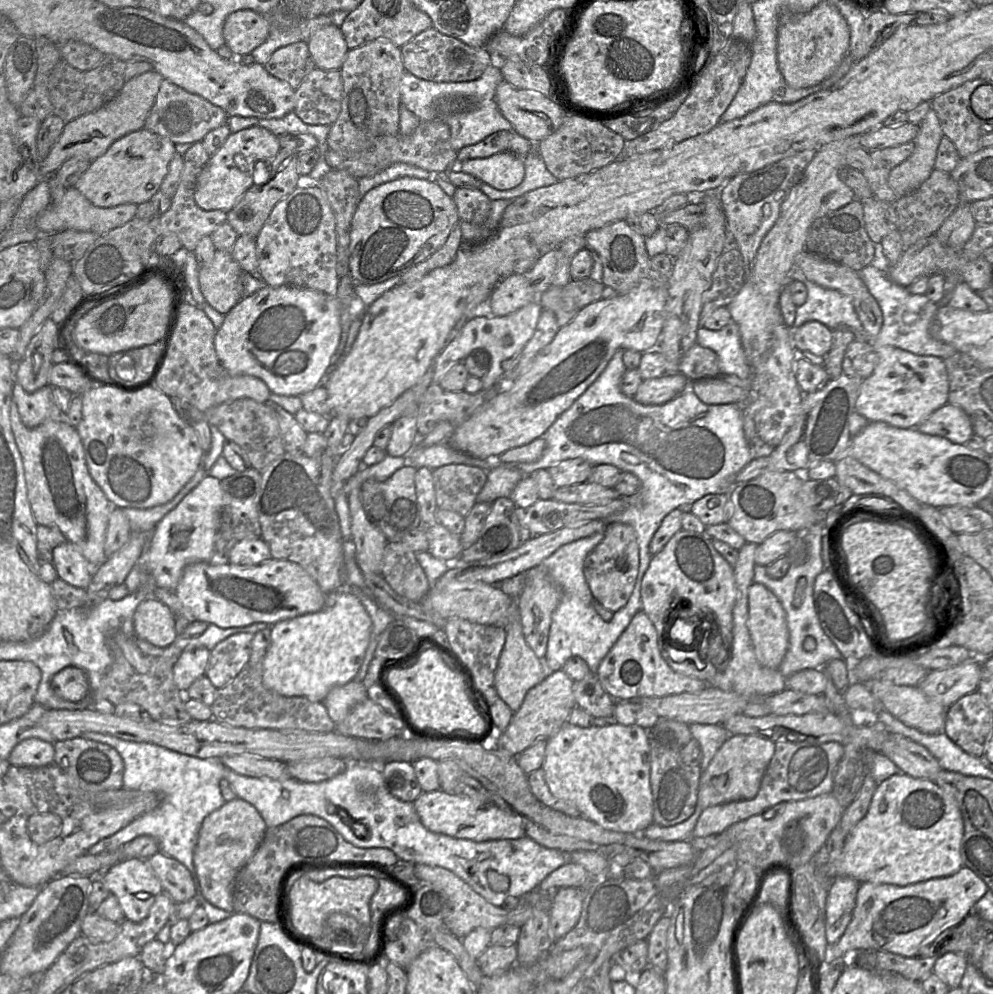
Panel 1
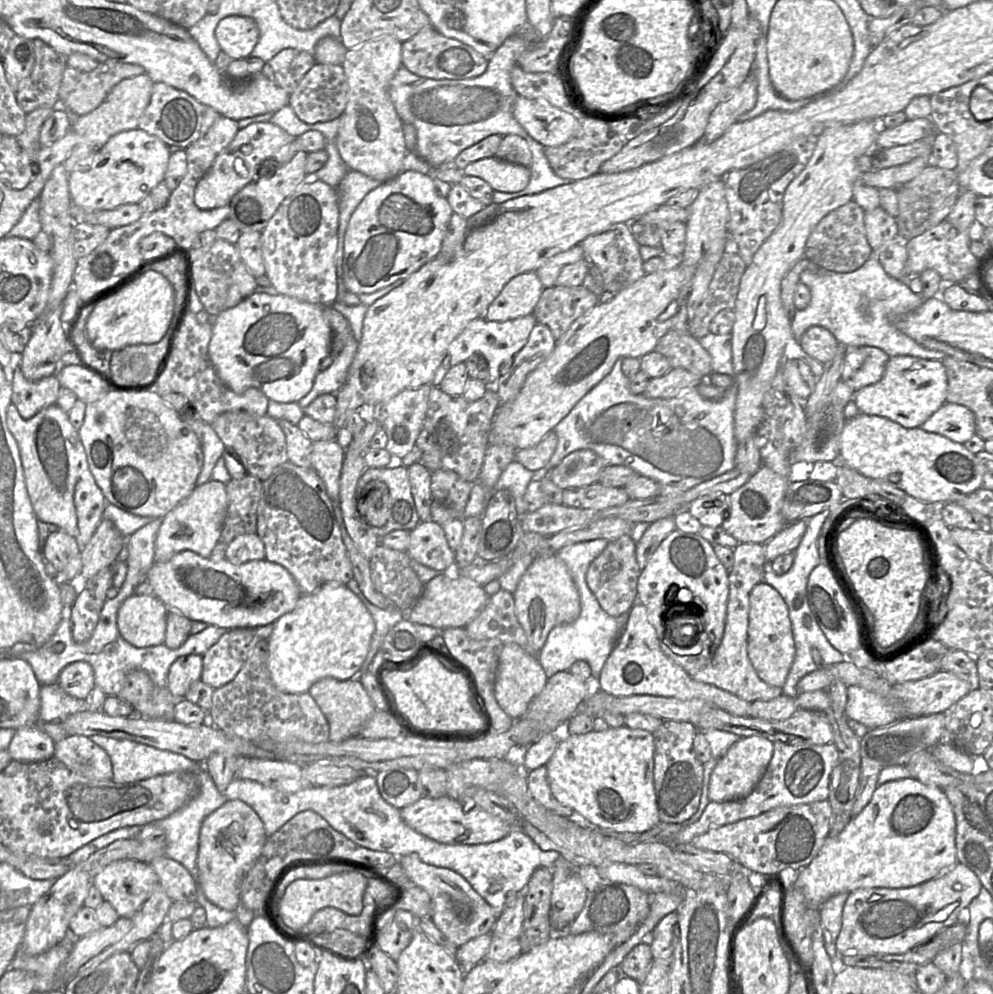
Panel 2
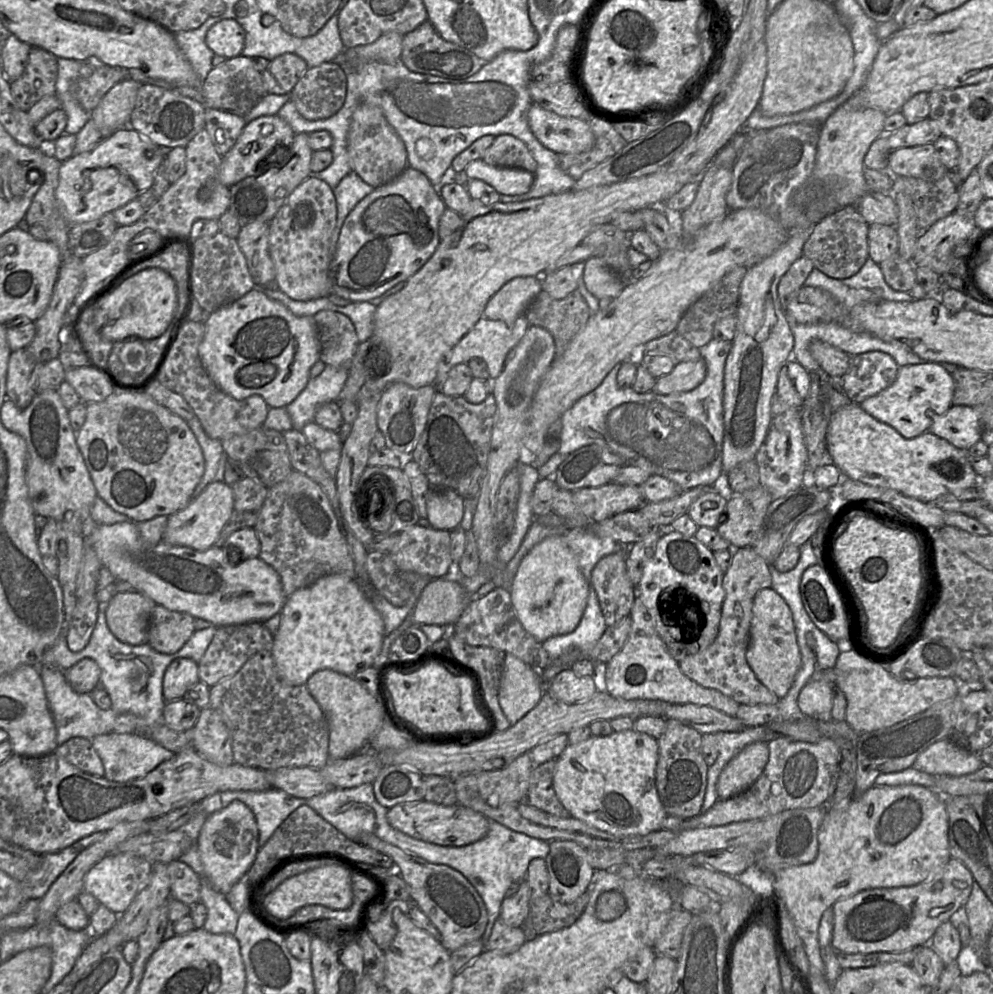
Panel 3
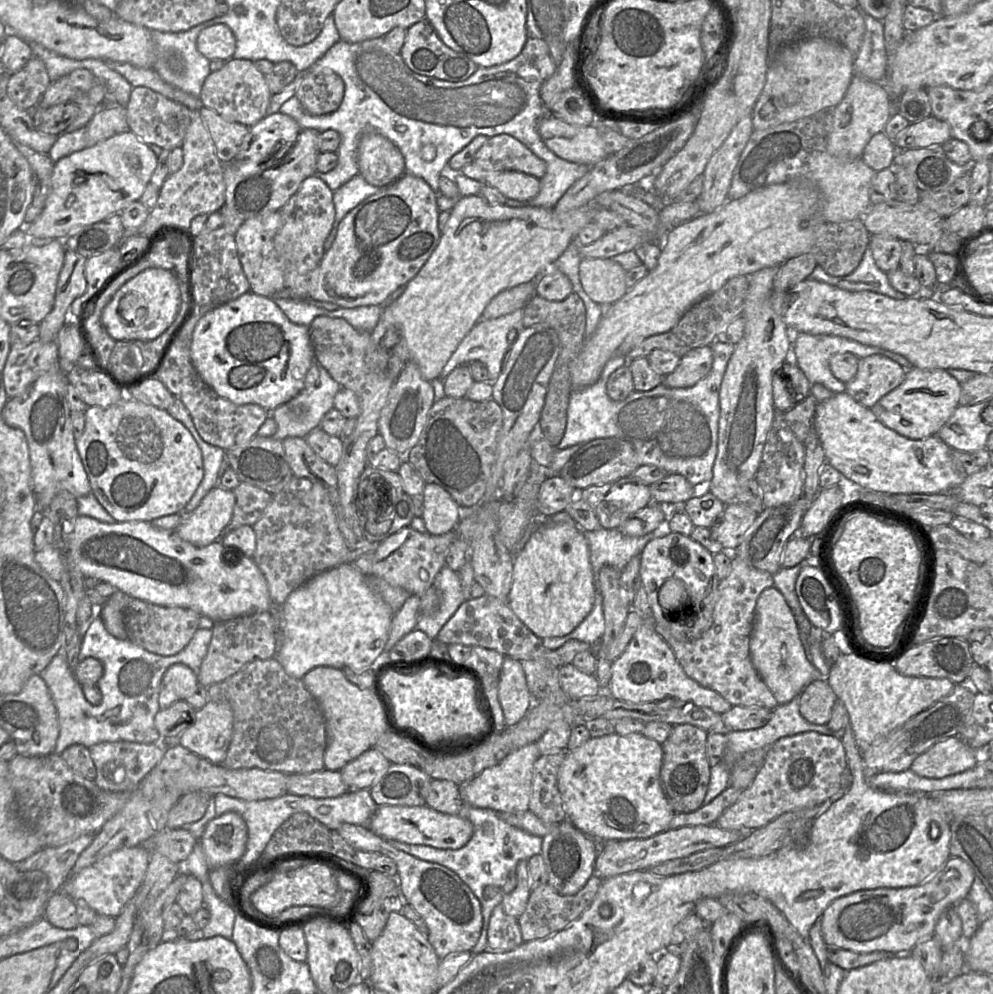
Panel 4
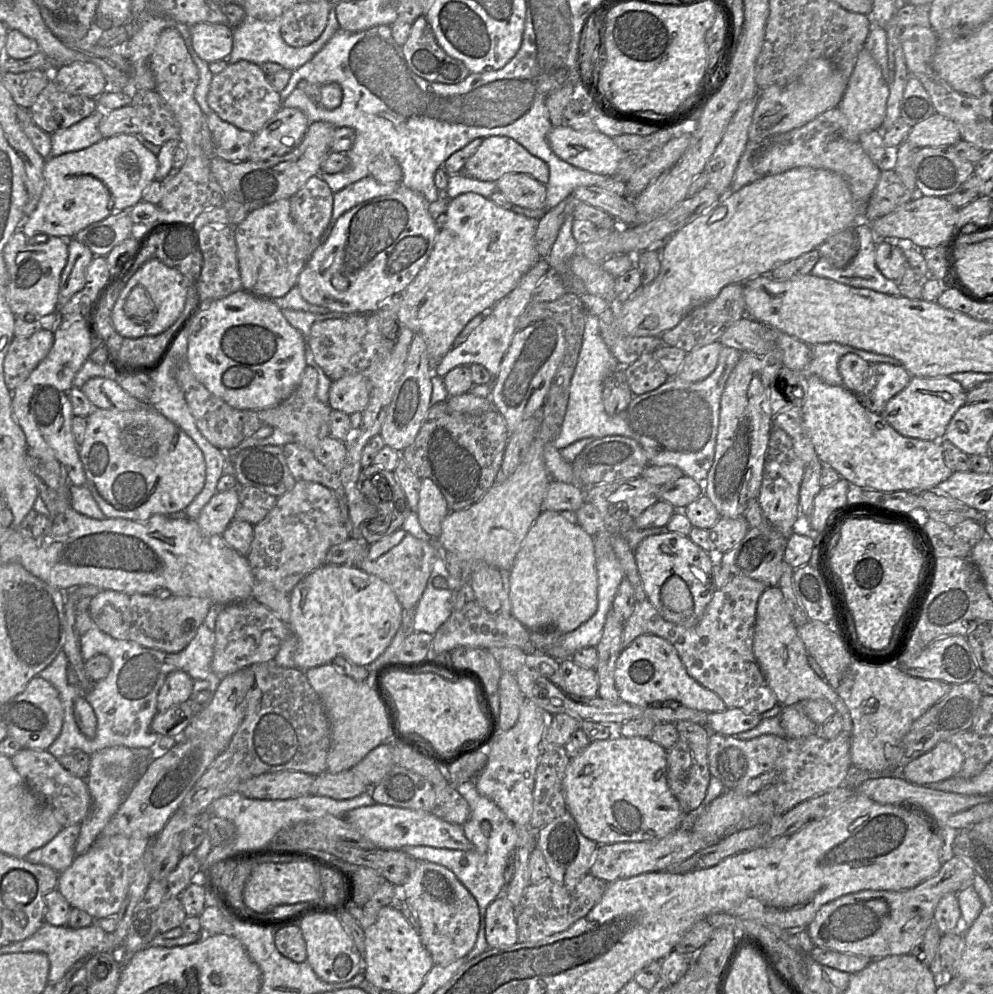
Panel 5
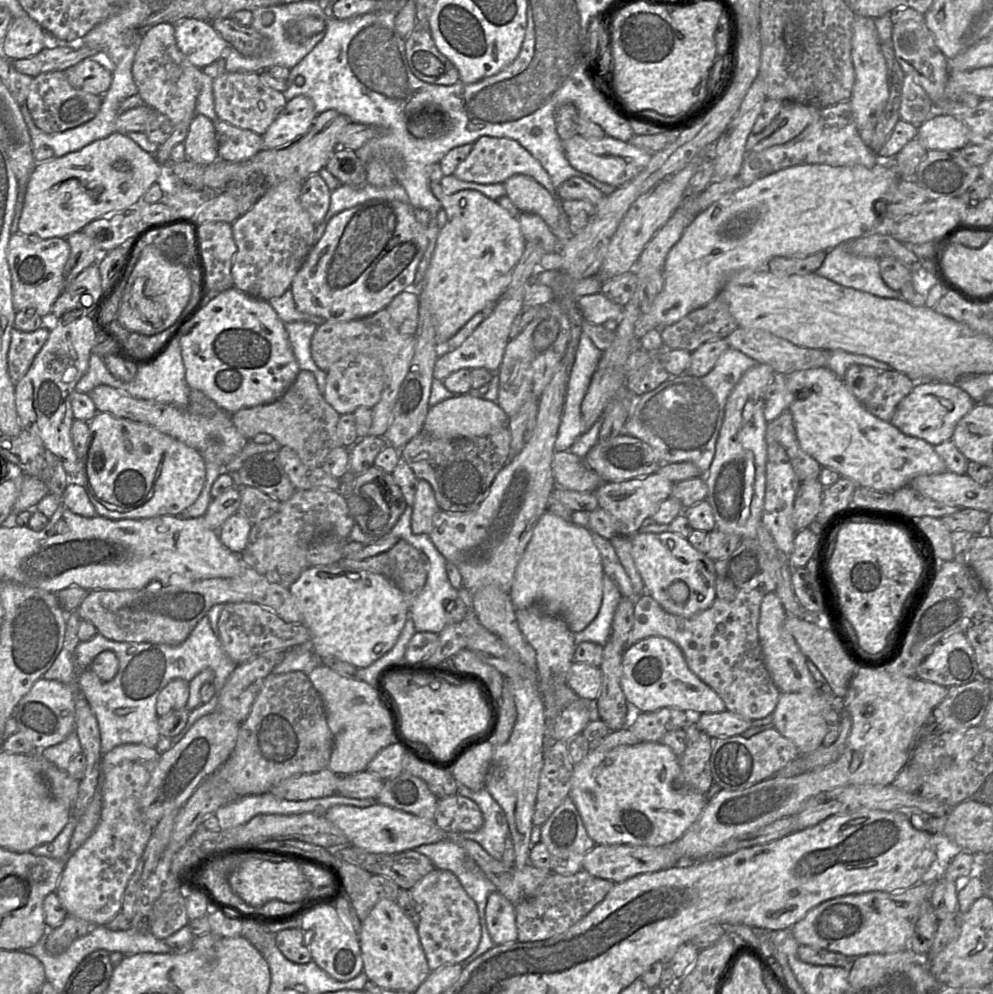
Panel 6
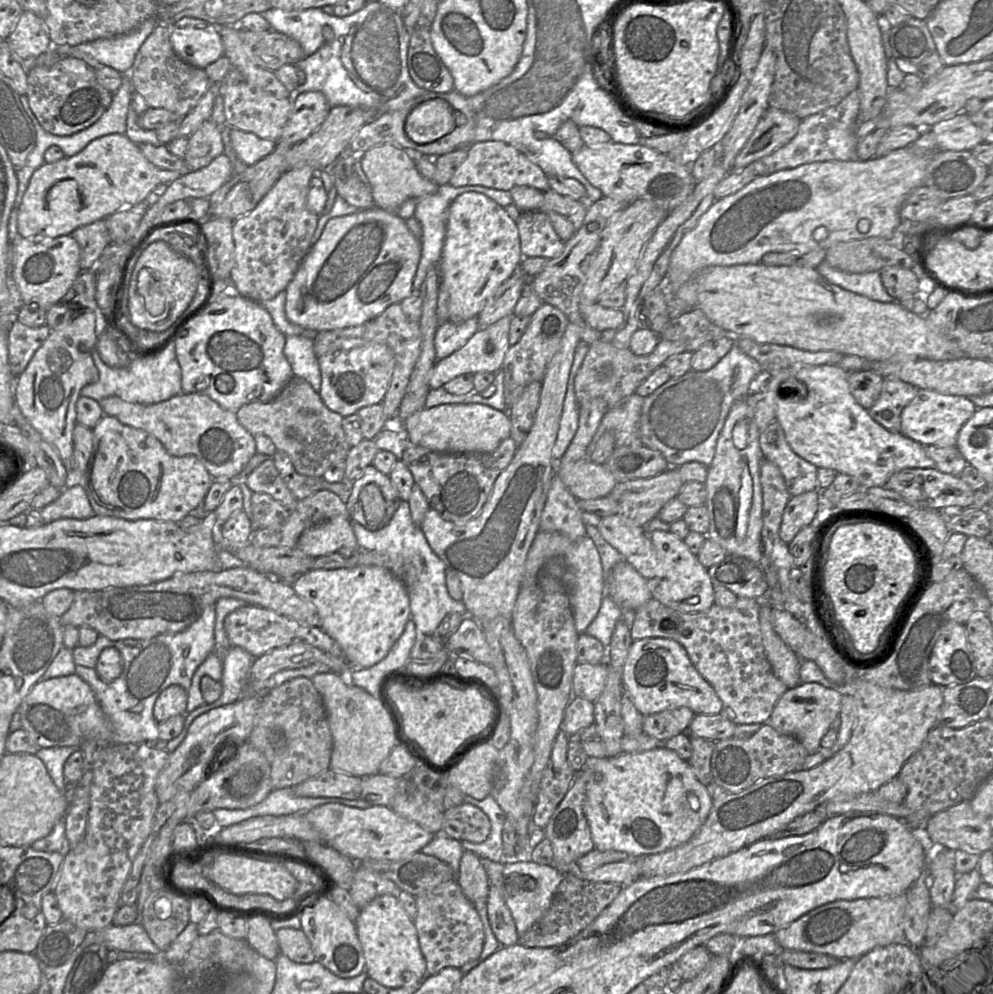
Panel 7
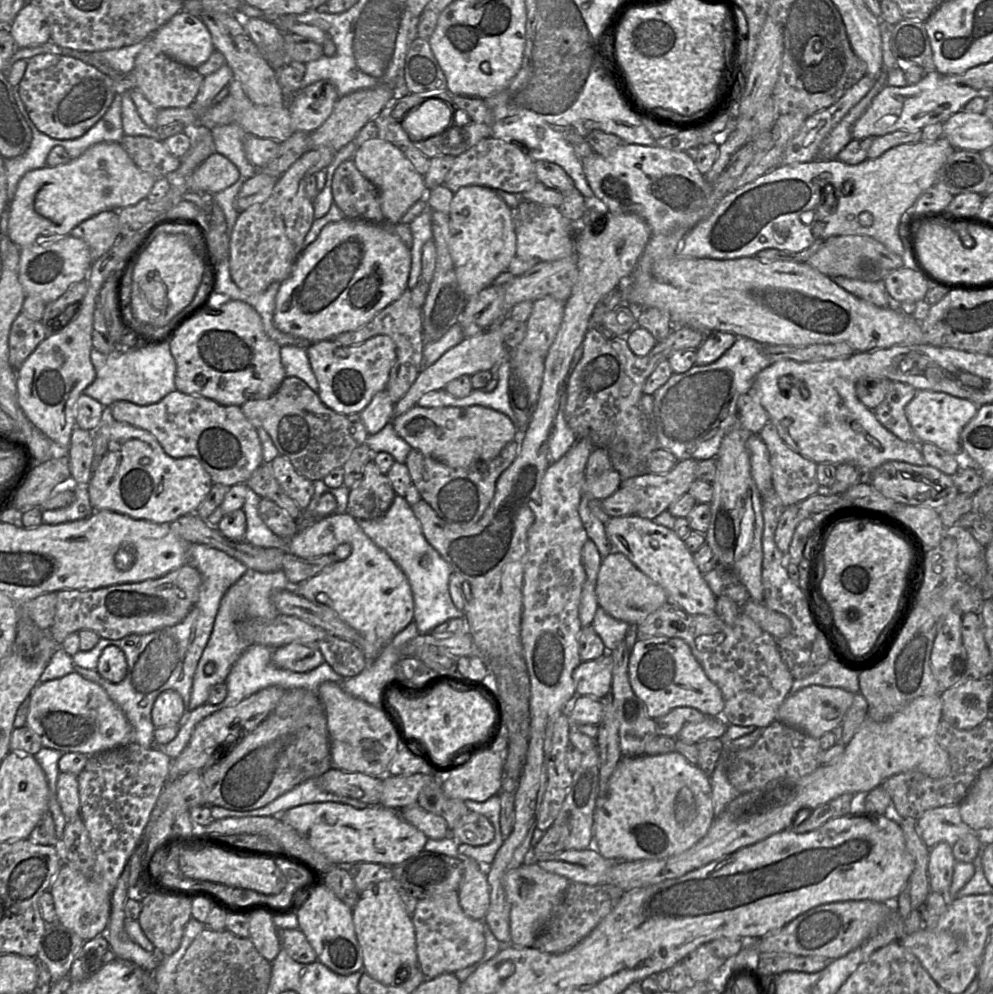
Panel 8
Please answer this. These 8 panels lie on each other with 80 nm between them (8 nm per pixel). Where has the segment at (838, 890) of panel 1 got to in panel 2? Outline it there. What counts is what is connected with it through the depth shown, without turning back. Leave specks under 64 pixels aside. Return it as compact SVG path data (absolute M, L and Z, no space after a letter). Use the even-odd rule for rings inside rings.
M839 893L828 898L820 906L821 923L824 947L829 955L836 975L841 965L841 956L836 949L836 941L842 927L842 913L849 893Z

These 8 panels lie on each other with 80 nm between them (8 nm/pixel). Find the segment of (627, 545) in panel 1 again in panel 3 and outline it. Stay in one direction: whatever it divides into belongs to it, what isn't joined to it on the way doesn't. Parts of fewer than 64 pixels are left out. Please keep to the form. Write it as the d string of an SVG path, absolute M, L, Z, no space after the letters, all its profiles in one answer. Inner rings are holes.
M627 548L601 558L591 572L591 584L596 592L607 627L630 615L637 594L626 571Z

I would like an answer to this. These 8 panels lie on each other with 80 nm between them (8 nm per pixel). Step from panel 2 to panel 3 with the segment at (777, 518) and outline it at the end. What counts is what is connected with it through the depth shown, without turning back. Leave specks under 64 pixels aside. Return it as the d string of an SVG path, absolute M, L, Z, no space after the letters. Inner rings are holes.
M762 485L743 493L733 493L726 506L727 519L716 531L731 547L751 546L772 501L772 496Z

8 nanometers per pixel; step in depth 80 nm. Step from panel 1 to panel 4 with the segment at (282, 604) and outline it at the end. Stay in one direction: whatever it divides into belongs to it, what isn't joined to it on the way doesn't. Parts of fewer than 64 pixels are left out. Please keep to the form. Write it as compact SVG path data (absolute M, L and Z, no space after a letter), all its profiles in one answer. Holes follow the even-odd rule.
M78 515L75 518L73 532L71 532L69 534L69 552L72 553L73 563L77 566L77 569L79 569L79 571L84 575L84 577L86 579L88 579L88 580L97 580L97 581L100 581L100 582L109 583L110 585L115 587L118 591L123 592L125 594L128 594L129 596L131 596L133 598L138 598L138 599L147 601L149 603L157 604L157 605L165 606L165 607L188 608L188 609L194 610L195 612L197 612L201 616L206 616L206 617L212 619L215 622L217 622L217 621L226 621L226 620L238 617L238 616L250 614L250 613L257 612L257 611L273 610L273 602L272 602L270 594L269 594L267 581L266 581L263 573L261 572L261 570L257 566L257 564L252 559L252 557L247 558L247 557L243 556L238 563L231 563L229 561L229 553L235 553L235 552L233 552L233 551L232 552L228 552L228 558L227 558L227 551L225 553L225 549L224 548L225 547L224 547L224 545L223 545L223 543L222 543L222 541L220 539L216 540L216 541L212 542L211 544L209 544L207 546L204 546L204 547L195 546L195 545L189 543L189 542L183 540L182 538L180 538L180 536L176 533L175 530L159 529L159 528L154 527L150 522L145 522L145 521L125 521L125 522L104 523L104 522L101 522L99 520L96 520L95 518L88 517L88 516L83 516L83 515Z

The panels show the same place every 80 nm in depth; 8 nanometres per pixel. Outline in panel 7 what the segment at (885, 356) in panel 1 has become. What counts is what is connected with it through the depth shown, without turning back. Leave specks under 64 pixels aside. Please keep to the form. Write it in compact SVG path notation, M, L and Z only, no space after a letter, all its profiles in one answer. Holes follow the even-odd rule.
M918 389L915 397L901 412L901 430L906 437L923 446L956 446L960 429L970 419L977 407L965 396L946 395L929 389Z

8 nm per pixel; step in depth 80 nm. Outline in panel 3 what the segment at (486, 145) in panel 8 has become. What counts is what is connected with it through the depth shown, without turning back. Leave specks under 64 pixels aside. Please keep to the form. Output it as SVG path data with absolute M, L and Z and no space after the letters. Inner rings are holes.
M509 134L495 137L482 160L495 167L520 168L531 173L537 170L537 162L526 144Z

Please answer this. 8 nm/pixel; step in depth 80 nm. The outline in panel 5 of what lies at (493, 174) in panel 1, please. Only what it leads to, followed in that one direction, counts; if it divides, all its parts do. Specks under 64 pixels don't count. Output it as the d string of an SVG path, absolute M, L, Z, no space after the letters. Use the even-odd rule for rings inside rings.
M506 173L496 181L500 191L513 205L544 209L546 186L527 173Z

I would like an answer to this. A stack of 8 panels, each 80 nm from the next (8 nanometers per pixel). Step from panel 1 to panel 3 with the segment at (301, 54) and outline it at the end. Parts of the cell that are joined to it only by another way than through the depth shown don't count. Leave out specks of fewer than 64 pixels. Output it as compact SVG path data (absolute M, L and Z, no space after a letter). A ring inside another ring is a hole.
M285 53L271 60L262 72L266 94L290 94L308 66L304 59Z

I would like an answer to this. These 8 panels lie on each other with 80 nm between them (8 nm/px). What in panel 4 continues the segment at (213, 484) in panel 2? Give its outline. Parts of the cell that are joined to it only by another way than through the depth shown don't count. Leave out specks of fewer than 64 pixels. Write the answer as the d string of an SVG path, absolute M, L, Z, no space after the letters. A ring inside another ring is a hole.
M215 486L193 511L183 511L176 533L198 547L219 540L231 521L235 502L233 490Z

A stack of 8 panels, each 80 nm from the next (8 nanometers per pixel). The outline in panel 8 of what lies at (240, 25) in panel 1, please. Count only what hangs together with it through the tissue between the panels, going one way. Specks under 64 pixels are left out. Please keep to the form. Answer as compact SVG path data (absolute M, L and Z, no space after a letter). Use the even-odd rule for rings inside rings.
M184 10L159 27L152 37L165 54L190 68L203 64L215 50L206 25Z

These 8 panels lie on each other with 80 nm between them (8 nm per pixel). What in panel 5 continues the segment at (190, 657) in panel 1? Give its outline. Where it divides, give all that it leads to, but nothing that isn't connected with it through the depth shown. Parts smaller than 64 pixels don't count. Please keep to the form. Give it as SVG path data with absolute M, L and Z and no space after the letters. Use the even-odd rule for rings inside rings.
M183 671L169 673L157 696L157 712L164 712L170 707L187 702L192 693L194 680Z

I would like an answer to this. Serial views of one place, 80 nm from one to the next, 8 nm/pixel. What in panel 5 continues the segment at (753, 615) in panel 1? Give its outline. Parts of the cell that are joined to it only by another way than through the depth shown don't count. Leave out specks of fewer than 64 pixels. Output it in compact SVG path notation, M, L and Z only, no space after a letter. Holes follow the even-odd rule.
M777 586L768 587L763 592L763 594L761 595L761 597L758 600L757 610L756 610L756 623L755 623L754 635L753 635L753 654L754 654L755 660L758 664L762 674L764 675L768 685L770 686L770 688L774 692L779 705L781 705L781 706L791 706L791 705L797 704L797 703L799 703L803 700L808 700L808 699L824 699L824 700L827 700L828 702L830 702L832 704L832 706L835 708L836 712L841 716L842 723L843 723L842 733L845 733L845 734L850 736L850 747L851 747L851 733L852 733L853 724L852 724L850 712L849 712L848 708L846 707L846 705L844 704L843 700L837 694L837 692L834 689L832 689L825 680L822 680L815 673L815 671L811 668L811 666L808 662L808 653L805 649L805 646L804 646L802 640L800 639L800 637L798 635L797 627L795 626L795 623L793 622L790 614L788 613L788 610L786 608L786 604L784 602L784 597L783 597L782 591Z

